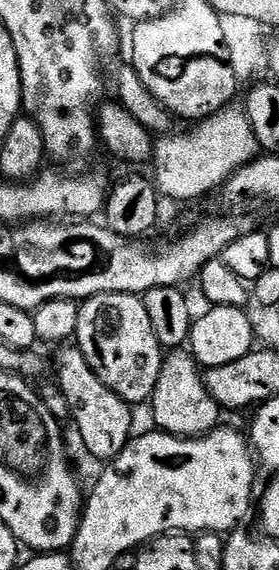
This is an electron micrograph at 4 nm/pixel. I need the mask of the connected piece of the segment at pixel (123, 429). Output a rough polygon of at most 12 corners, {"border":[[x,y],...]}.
{"border":[[78,348],[56,358],[71,425],[92,458],[118,457],[133,407]]}

